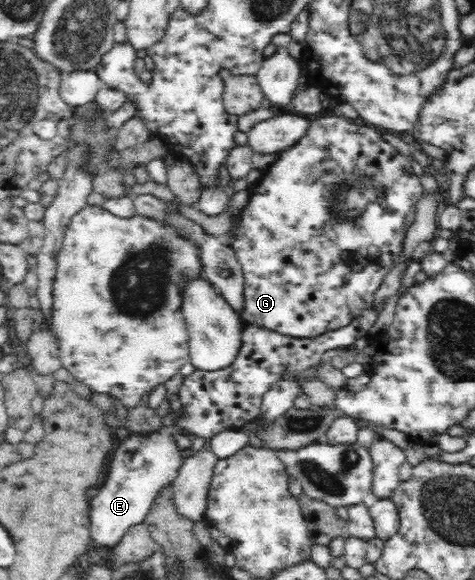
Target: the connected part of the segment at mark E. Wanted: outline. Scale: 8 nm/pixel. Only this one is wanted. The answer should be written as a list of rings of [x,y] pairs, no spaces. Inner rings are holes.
[[[163,427],[162,430],[158,430],[156,434],[150,434],[150,436],[141,438],[141,436],[130,434],[129,437],[119,441],[116,454],[112,458],[110,472],[105,476],[96,496],[93,494],[89,500],[90,539],[96,550],[114,550],[133,525],[144,523],[156,494],[176,478],[176,474],[186,458],[186,453],[181,452],[178,448],[178,443],[173,438],[174,431],[173,428]]]

